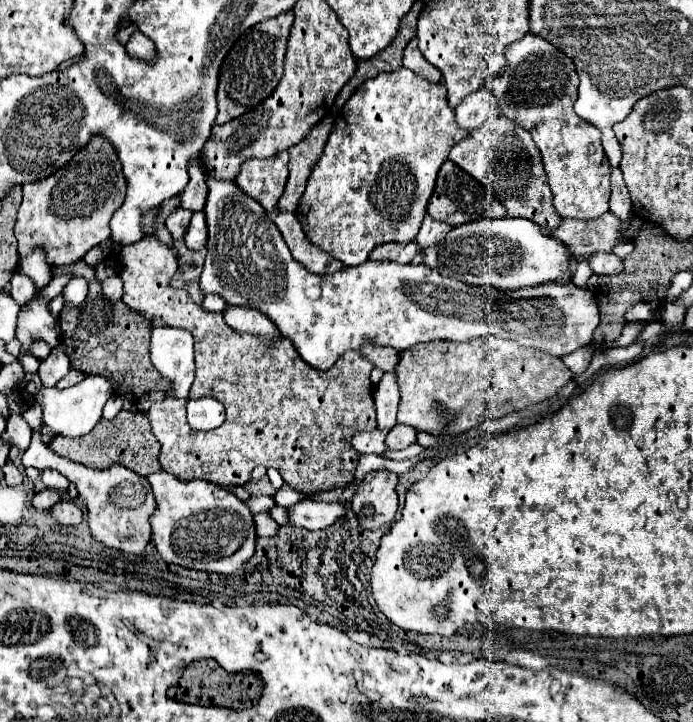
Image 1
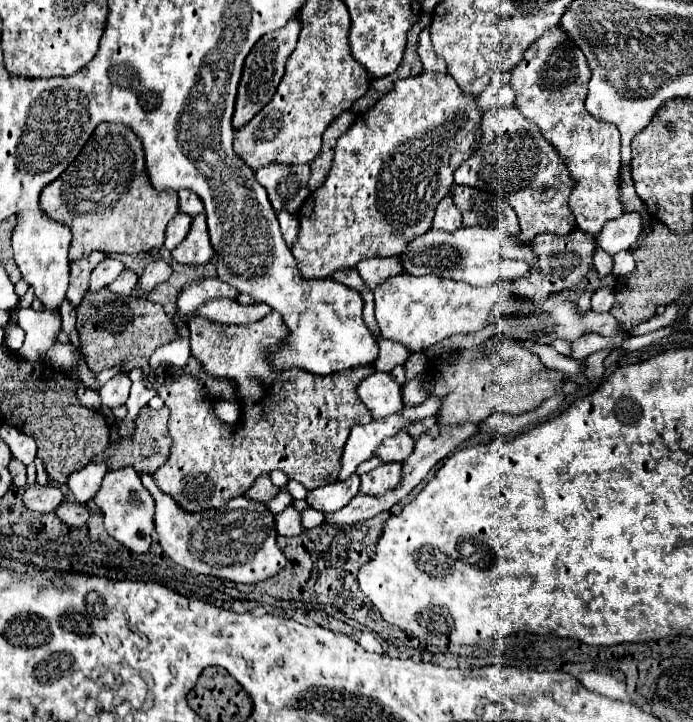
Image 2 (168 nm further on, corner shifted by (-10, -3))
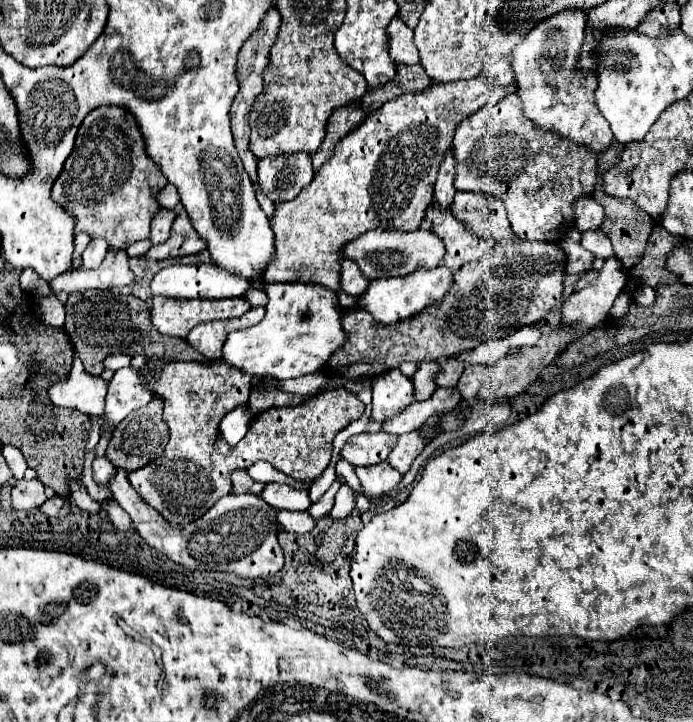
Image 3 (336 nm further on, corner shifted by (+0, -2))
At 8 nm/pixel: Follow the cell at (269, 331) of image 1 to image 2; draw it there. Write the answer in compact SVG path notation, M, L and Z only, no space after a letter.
M219 298L219 300L211 300L205 302L203 306L199 306L195 312L187 314L181 318L181 312L175 310L175 314L171 316L173 324L175 322L191 322L195 316L213 320L213 322L221 322L221 324L249 324L249 322L257 322L259 318L263 318L267 312L271 312L271 308L267 304L253 304L253 306L241 306L235 300L227 300L227 298Z

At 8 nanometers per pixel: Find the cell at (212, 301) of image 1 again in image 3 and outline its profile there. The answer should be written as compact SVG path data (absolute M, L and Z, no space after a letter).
M251 287L247 293L245 293L245 299L249 301L249 305L251 307L265 307L267 305L267 297L265 297L265 293L263 291L259 291L259 289L255 289L255 287Z

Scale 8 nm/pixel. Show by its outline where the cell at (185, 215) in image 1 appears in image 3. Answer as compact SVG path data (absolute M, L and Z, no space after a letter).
M161 209L161 213L157 213L157 217L153 217L153 225L151 225L151 241L153 241L153 245L159 245L159 243L169 239L175 217L177 217L175 211L169 211L169 209Z

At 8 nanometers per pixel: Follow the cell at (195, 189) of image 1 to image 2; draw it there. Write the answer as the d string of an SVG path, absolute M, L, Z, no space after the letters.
M179 190L179 210L189 216L195 216L201 214L205 208L203 202L199 202L197 194L193 194L191 190Z

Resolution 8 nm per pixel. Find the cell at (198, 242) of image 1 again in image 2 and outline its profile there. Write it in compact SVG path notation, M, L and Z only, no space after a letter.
M197 214L193 216L187 238L175 250L171 250L171 256L175 262L181 264L207 264L213 258L213 254L215 250L209 242L205 214Z

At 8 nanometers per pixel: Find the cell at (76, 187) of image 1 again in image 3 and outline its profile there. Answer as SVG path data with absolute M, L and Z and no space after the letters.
M99 107L91 111L79 127L73 153L67 157L61 175L53 183L51 199L75 217L75 235L89 233L93 239L103 237L109 243L109 251L127 249L131 243L149 239L149 229L155 213L161 209L157 193L165 189L167 181L145 153L143 135L135 119L121 107Z

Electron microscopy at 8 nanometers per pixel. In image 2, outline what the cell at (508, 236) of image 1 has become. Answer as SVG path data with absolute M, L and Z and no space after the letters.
M481 226L459 228L455 232L431 228L427 234L413 238L399 260L403 262L403 272L411 276L435 274L441 278L469 282L471 286L491 286L501 280L515 280L527 274L533 264L537 264L537 256L531 246L521 244L517 238L507 236L501 230L489 230Z

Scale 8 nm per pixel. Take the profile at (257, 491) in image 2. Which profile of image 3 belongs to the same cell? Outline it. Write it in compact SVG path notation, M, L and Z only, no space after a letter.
M233 471L233 493L251 493L251 495L261 495L263 483L255 481L247 471Z

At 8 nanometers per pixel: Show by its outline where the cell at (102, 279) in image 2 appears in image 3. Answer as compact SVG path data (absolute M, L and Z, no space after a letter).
M91 239L83 251L83 269L97 269L107 255L107 243L101 239Z

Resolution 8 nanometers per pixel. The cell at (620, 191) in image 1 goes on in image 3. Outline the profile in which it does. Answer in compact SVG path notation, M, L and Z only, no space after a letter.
M595 229L595 231L585 231L581 235L581 245L591 251L595 257L611 257L613 255L613 245L609 241L609 237L601 231L601 229Z

